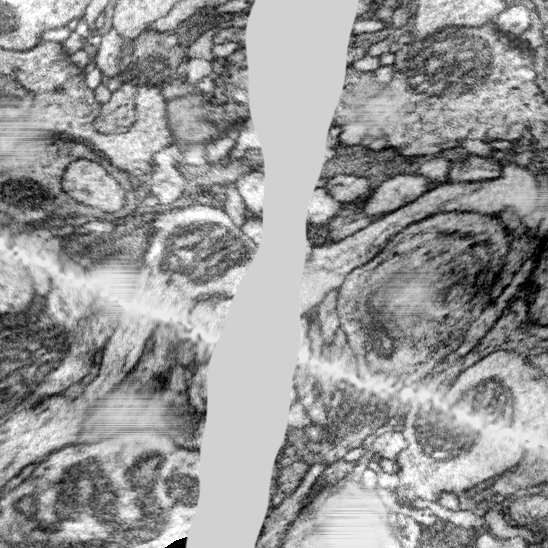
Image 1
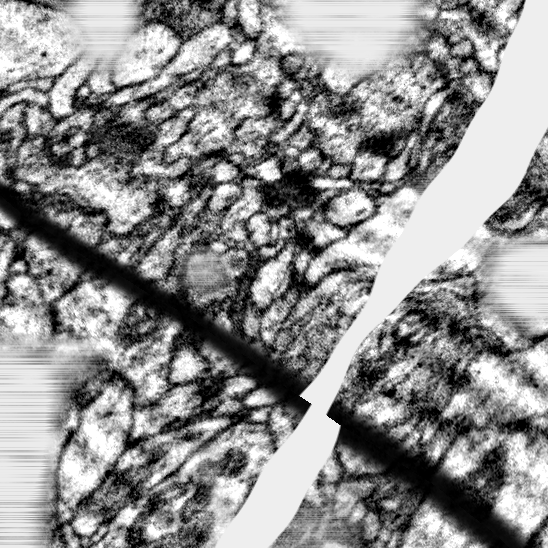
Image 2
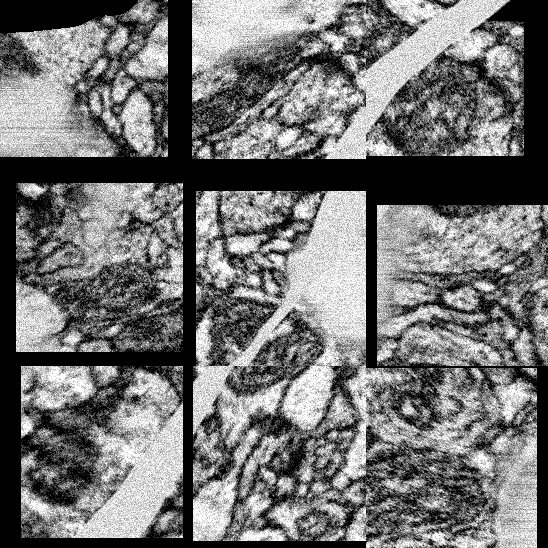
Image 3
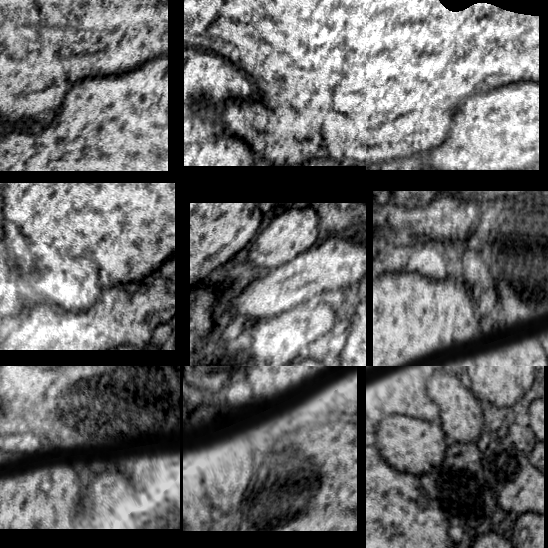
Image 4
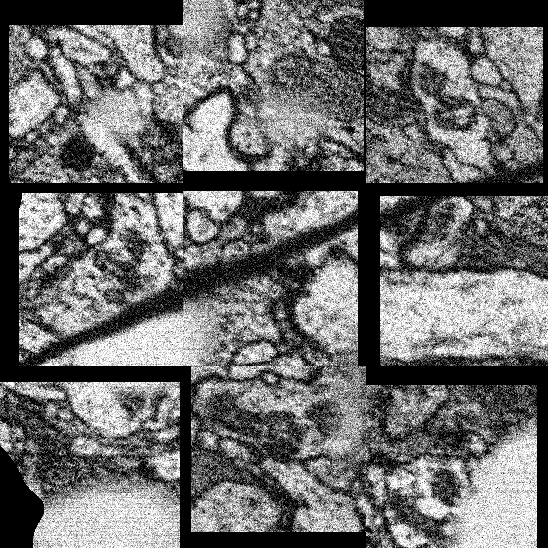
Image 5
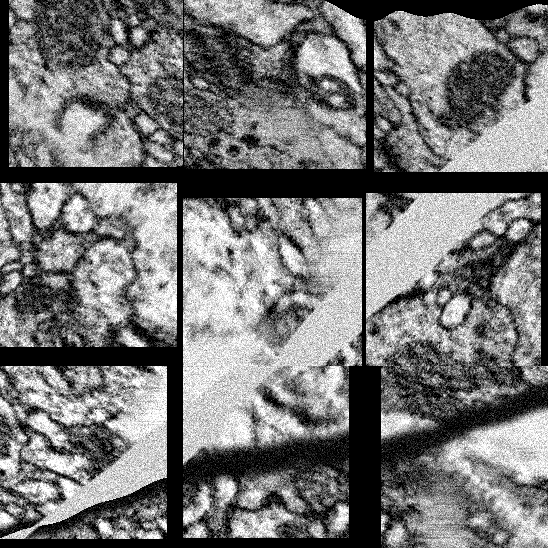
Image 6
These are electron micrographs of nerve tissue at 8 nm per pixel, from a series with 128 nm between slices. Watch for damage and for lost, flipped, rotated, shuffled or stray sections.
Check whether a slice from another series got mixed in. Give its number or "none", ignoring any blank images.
4

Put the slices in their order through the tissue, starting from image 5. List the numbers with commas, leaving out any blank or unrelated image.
5, 6, 3, 1, 2

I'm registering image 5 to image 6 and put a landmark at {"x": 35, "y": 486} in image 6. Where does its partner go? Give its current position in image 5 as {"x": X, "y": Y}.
{"x": 199, "y": 418}

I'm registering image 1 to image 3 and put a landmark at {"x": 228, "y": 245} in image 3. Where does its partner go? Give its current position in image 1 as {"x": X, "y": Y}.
{"x": 171, "y": 159}

